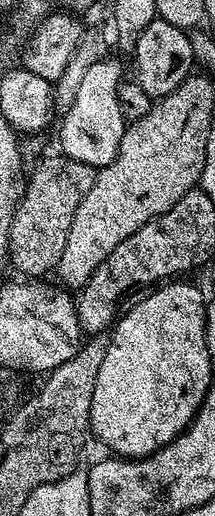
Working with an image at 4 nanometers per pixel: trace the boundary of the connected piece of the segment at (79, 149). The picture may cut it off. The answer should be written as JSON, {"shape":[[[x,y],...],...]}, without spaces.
{"shape":[[[101,59],[94,63],[94,67],[90,67],[86,75],[82,75],[78,95],[74,95],[74,103],[63,110],[64,122],[60,125],[59,148],[63,155],[93,167],[111,164],[116,157],[119,143],[122,142],[126,126],[118,107],[118,87],[125,76],[124,69],[118,62],[108,60]]]}

